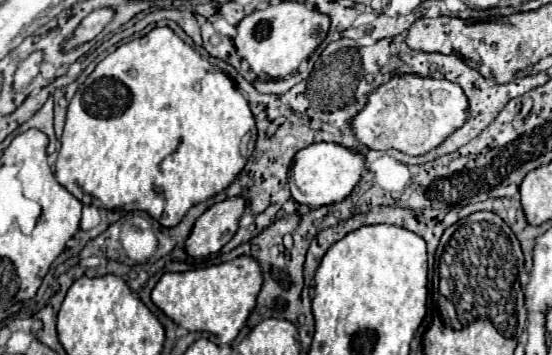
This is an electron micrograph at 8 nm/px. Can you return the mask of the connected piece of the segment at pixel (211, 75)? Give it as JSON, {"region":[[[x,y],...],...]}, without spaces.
{"region":[[[155,27],[147,35],[117,47],[111,55],[107,55],[101,63],[97,63],[97,67],[85,79],[81,89],[77,89],[77,93],[71,99],[69,109],[67,109],[67,121],[65,121],[65,129],[63,129],[63,137],[61,137],[61,151],[59,151],[59,157],[55,163],[55,177],[83,205],[95,205],[99,209],[127,211],[131,207],[123,207],[123,205],[143,203],[143,207],[135,207],[135,209],[147,211],[163,227],[173,227],[183,219],[183,215],[195,203],[211,199],[219,191],[225,191],[237,179],[239,171],[243,171],[247,159],[251,157],[251,153],[255,149],[256,139],[257,129],[253,113],[249,109],[247,99],[239,93],[239,89],[233,85],[233,81],[223,71],[219,71],[215,65],[211,65],[207,59],[203,59],[195,49],[191,49],[187,43],[183,43],[169,27]]]}

